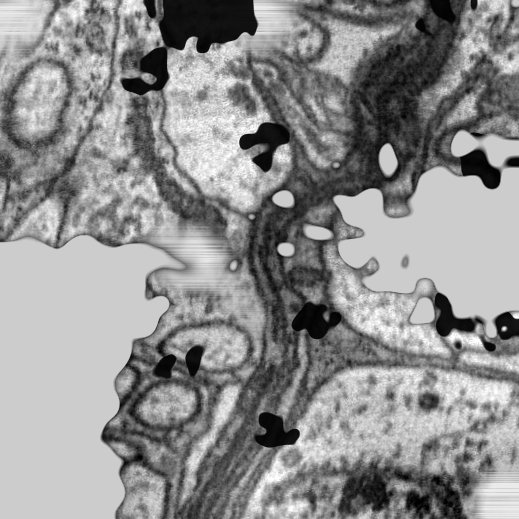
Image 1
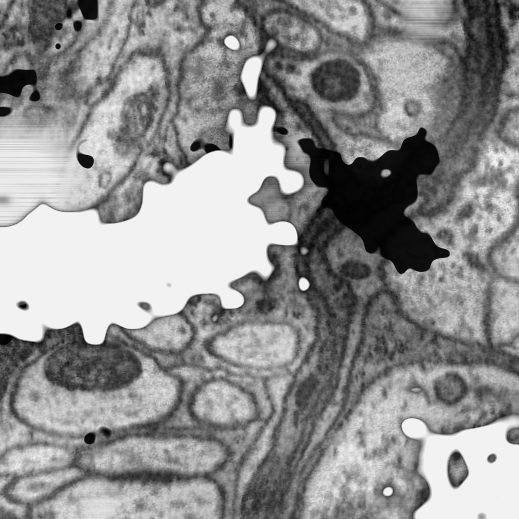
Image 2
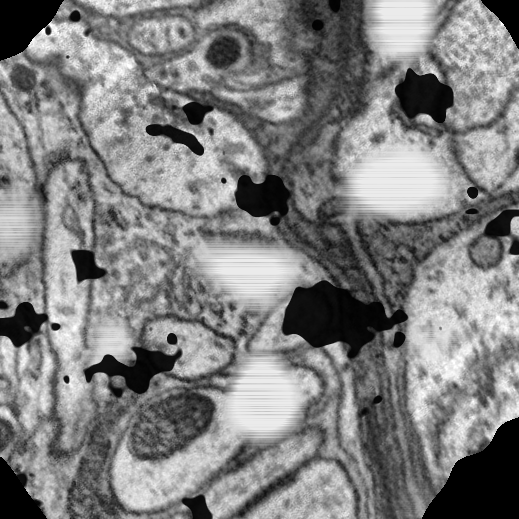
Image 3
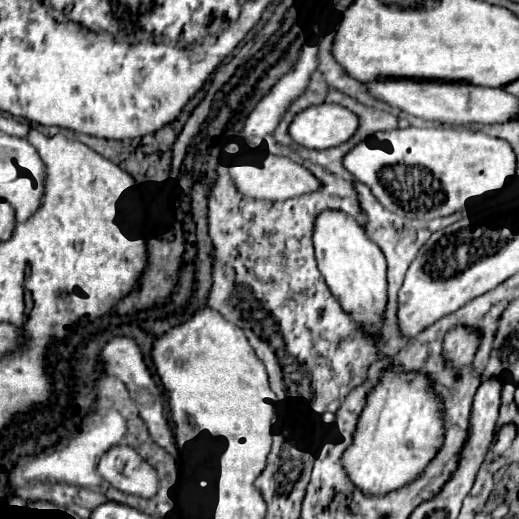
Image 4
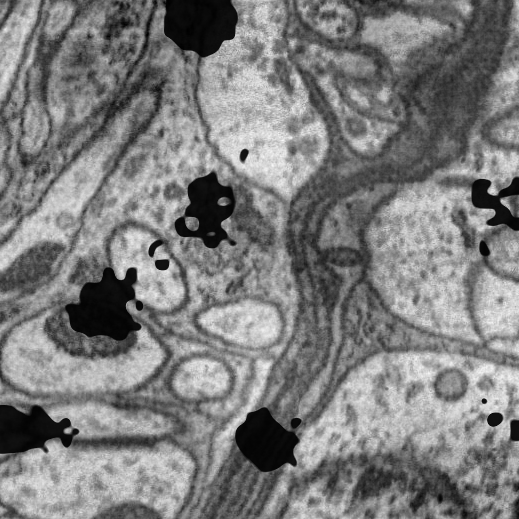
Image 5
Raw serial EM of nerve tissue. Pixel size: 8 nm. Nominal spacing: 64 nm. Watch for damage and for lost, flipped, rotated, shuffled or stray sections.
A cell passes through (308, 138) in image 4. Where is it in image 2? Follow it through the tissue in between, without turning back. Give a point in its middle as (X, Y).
(220, 404)

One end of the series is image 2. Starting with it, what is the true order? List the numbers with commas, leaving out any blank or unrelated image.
2, 3, 5, 1, 4

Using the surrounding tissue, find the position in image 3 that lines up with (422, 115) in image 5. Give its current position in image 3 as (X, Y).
(298, 54)

